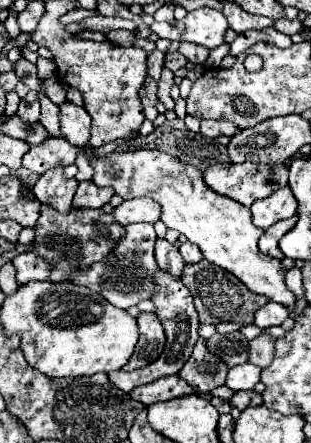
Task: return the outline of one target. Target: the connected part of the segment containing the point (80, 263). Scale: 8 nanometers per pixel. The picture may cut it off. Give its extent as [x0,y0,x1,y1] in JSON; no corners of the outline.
[33,205,125,283]

